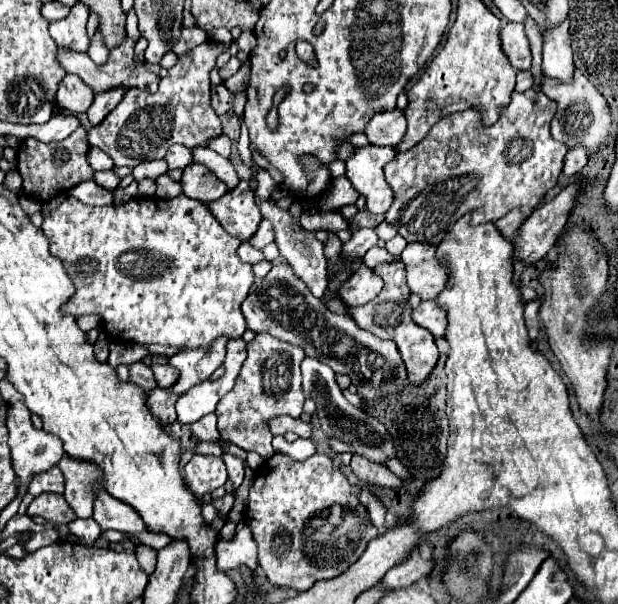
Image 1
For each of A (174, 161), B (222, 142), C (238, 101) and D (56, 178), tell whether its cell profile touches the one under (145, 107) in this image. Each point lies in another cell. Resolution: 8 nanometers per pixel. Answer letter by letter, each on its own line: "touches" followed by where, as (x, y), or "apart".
A: touches (176, 144)
B: touches (212, 138)
C: touches (210, 101)
D: touches (87, 138)

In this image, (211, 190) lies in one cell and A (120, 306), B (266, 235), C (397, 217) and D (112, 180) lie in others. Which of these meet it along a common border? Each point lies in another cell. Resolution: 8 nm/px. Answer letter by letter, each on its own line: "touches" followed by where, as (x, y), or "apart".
A: touches (195, 198)
B: apart
C: apart
D: apart

